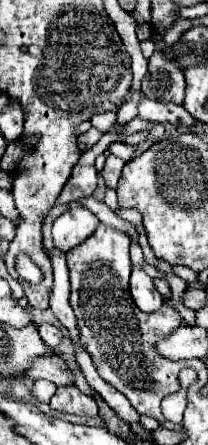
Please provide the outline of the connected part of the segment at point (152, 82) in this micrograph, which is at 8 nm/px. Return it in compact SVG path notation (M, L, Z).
M160 51L150 57L148 73L142 81L142 93L154 101L166 101L182 105L184 101L184 73L174 67L172 61L166 61Z

